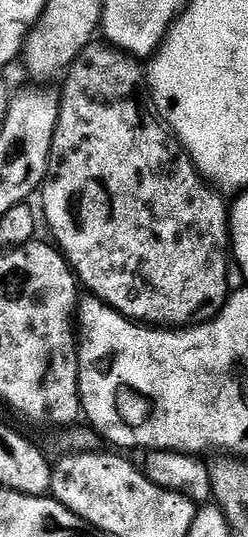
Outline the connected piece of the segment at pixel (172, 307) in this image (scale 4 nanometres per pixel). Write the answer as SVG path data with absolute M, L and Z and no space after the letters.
M91 42L84 51L77 56L77 58L70 63L68 71L65 73L64 79L61 81L62 88L60 87L60 99L58 101L58 121L56 122L56 130L54 131L54 137L52 138L50 160L47 162L46 179L42 181L40 187L40 195L42 194L42 210L40 208L41 215L46 215L46 224L50 227L50 232L53 243L56 245L59 252L65 256L66 261L70 264L70 269L74 271L74 275L77 276L79 285L83 289L86 288L90 291L89 295L95 300L101 300L102 303L107 304L108 307L114 308L120 315L127 317L135 322L147 322L150 324L171 324L174 326L186 326L191 322L197 321L199 318L210 318L217 313L219 308L226 305L228 297L231 295L232 287L230 288L230 268L232 272L232 245L230 243L230 214L228 211L228 200L221 196L217 192L219 189L215 187L211 181L205 179L201 172L194 164L194 159L186 153L186 149L182 147L182 144L178 141L178 137L166 127L165 123L153 111L142 112L142 100L138 95L143 95L144 89L147 87L148 81L146 74L141 64L135 57L111 46L109 43Z

